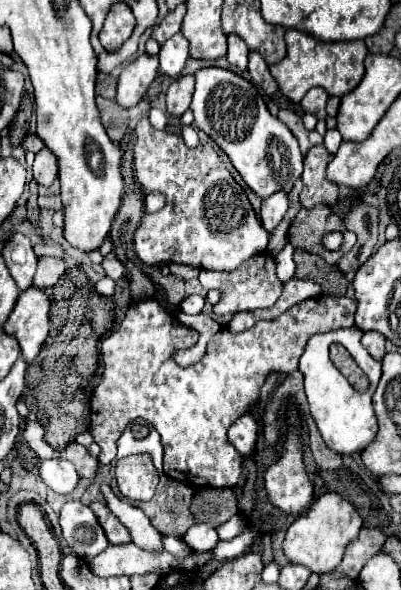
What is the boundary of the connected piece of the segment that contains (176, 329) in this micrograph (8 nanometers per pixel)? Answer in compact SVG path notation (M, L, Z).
M320 295L318 299L306 299L288 311L284 311L278 319L260 321L252 329L230 335L226 329L218 331L214 339L208 343L208 349L200 363L192 367L180 367L174 363L174 351L182 349L182 327L174 315L170 315L156 299L146 299L130 305L124 321L116 331L112 331L102 341L102 379L92 393L90 399L90 433L94 441L100 445L102 453L98 461L108 465L116 457L116 441L128 423L136 419L152 421L152 427L160 433L160 441L164 447L164 467L166 475L178 479L186 485L194 487L232 487L240 477L242 455L226 443L228 427L246 411L250 411L258 397L260 387L270 371L292 373L298 369L298 359L304 353L306 341L314 333L334 331L342 327L354 325L356 301L348 297L328 297Z

